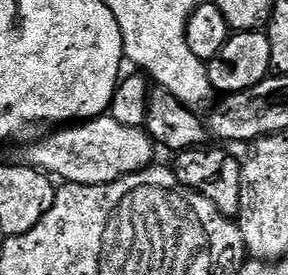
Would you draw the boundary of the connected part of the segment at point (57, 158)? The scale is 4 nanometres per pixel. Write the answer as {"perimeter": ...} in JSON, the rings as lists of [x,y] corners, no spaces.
{"perimeter":[[[110,116],[93,118],[83,124],[72,124],[59,130],[62,131],[30,147],[26,162],[53,179],[61,178],[61,183],[101,186],[116,182],[119,178],[129,178],[131,174],[139,174],[153,165],[153,139],[148,139],[143,129],[122,126]]]}

